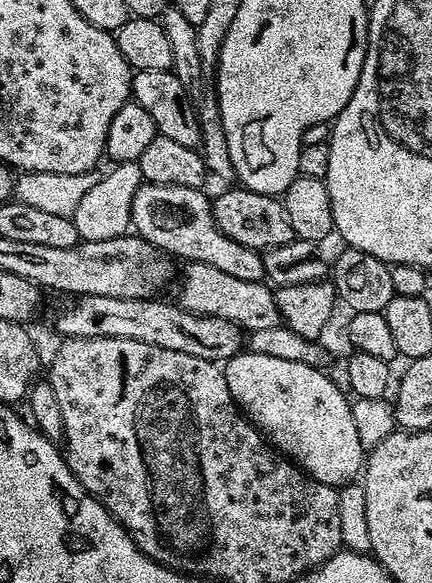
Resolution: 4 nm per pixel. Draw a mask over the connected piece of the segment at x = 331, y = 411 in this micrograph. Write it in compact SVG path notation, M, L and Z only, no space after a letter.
M249 349L224 360L223 370L227 389L238 408L256 424L261 434L282 456L285 454L285 457L292 460L305 474L310 475L315 482L326 483L328 487L337 489L342 485L352 484L356 480L353 478L362 474L363 448L357 427L353 423L350 400L345 400L346 392L341 392L321 369L311 364L301 364L299 361L260 355L259 352Z

